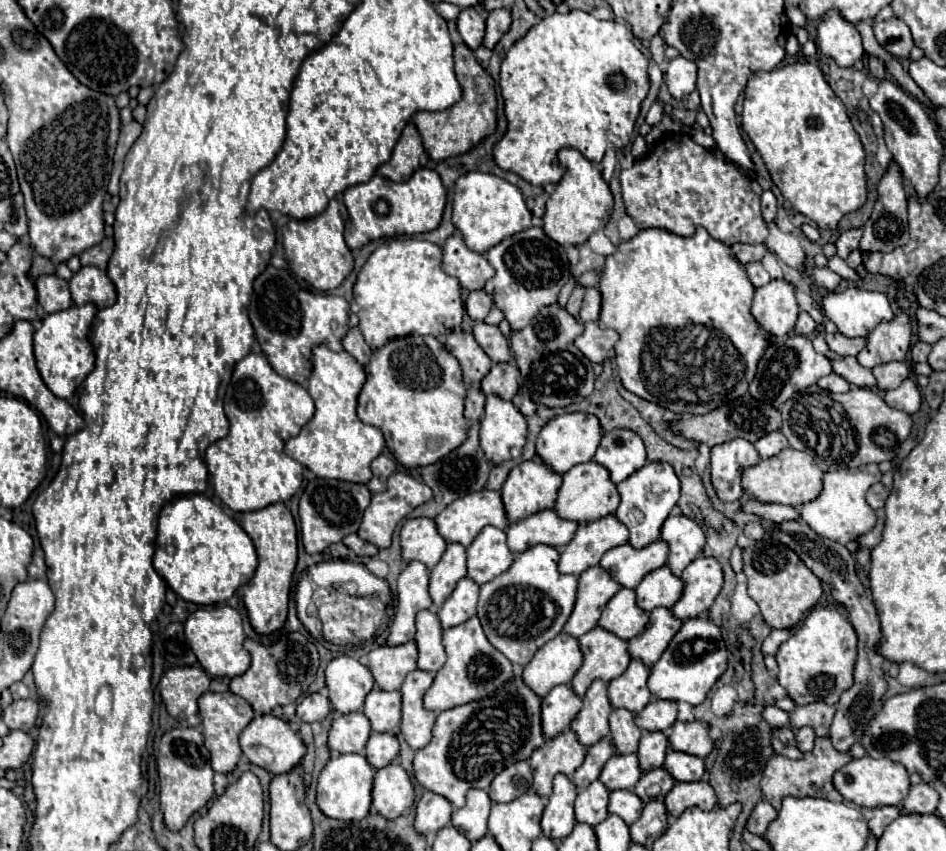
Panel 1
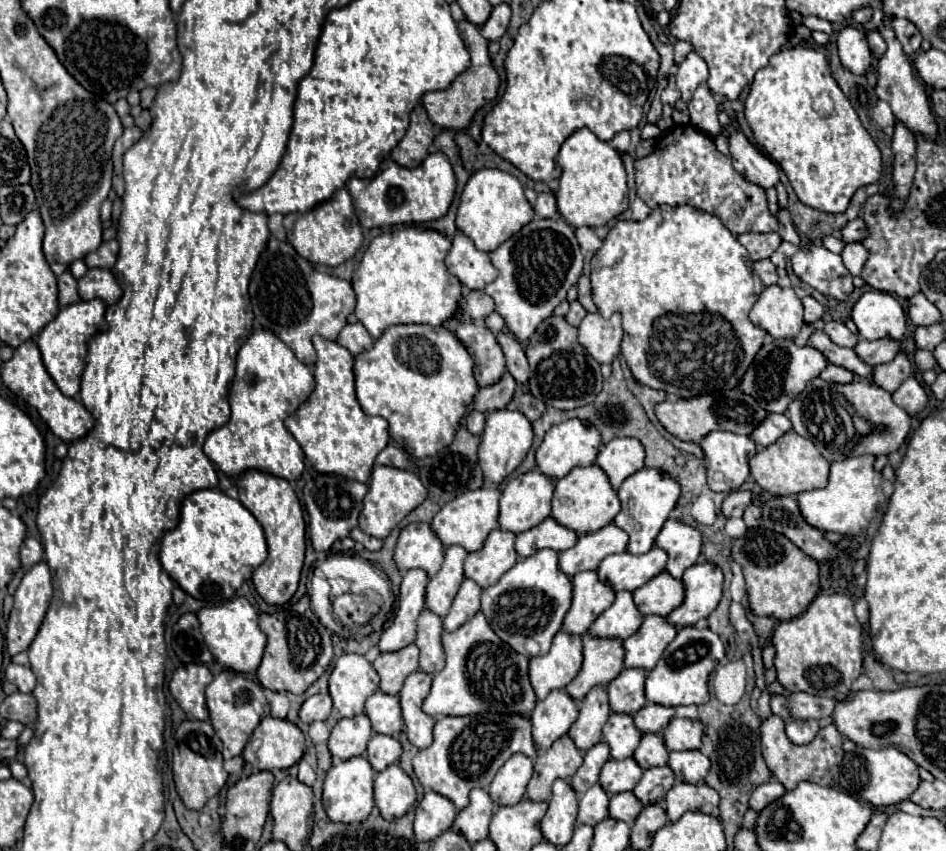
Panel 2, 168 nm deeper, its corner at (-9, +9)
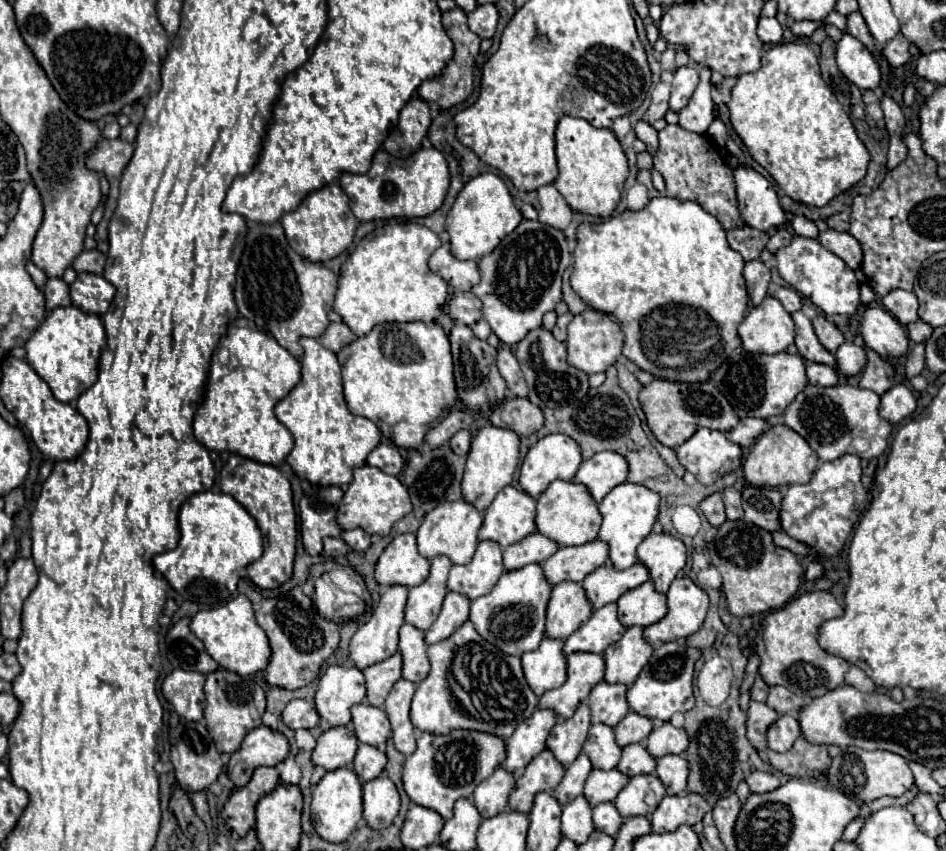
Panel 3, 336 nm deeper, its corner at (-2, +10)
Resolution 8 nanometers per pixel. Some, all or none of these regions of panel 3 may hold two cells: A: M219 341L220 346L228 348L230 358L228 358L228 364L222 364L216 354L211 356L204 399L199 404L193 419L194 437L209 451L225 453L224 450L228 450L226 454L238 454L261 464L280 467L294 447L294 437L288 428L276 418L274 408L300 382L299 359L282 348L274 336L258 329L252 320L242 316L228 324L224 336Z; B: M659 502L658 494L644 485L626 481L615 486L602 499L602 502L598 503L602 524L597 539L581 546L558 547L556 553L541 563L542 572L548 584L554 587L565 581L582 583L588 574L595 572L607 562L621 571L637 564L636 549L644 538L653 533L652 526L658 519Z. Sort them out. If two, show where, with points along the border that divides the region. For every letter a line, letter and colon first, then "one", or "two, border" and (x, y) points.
A: one
B: two, border (597, 539), (607, 545), (608, 561)

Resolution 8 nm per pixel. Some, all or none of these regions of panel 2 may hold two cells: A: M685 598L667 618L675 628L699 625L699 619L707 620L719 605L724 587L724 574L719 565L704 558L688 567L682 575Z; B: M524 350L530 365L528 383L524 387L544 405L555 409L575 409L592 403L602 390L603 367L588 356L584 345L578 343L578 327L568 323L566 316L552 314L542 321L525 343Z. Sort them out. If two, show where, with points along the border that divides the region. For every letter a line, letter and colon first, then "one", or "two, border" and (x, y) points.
A: one
B: one

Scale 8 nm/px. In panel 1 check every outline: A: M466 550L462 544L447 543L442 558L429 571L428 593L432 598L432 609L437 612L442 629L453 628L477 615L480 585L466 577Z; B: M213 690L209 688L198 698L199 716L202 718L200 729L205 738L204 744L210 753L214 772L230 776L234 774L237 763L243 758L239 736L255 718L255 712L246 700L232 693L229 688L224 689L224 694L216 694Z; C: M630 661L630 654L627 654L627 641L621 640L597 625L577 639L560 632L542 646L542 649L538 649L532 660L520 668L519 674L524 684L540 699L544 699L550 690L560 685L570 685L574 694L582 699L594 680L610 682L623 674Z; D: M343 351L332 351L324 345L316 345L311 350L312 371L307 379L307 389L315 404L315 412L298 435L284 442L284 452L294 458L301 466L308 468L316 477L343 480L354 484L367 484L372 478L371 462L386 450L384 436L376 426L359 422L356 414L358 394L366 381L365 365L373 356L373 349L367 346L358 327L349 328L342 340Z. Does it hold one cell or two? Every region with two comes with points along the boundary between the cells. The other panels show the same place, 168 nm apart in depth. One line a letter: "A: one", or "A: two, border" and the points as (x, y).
A: two, border (465, 577), (455, 585), (443, 601), (438, 612)
B: one
C: two, border (577, 638), (582, 658), (569, 684)
D: two, border (343, 351), (345, 350), (364, 366)

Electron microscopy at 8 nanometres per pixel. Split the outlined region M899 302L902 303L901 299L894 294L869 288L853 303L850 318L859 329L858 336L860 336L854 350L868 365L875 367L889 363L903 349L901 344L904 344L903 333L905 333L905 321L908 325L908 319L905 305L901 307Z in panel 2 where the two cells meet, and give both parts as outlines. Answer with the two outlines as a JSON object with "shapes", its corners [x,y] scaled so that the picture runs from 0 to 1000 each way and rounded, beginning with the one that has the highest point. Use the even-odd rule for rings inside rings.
{"shapes":[[[[922,338],[902,356],[899,374],[908,387],[907,395],[918,400],[944,396],[955,400],[957,377],[960,382],[959,365],[950,349]]],[[[933,396],[928,400],[908,397],[903,411],[914,427],[925,431],[944,424],[955,410],[952,404],[956,404],[955,400],[946,400],[944,396]]]]}

